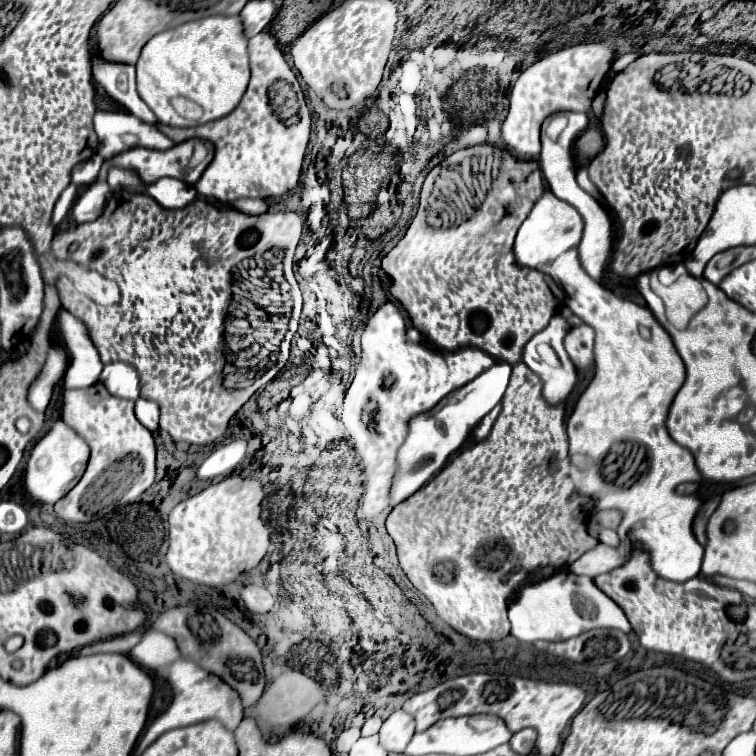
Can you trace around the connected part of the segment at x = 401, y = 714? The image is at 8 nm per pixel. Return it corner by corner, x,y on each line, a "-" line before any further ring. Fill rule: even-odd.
399,709
383,723
383,727
379,731
381,745
387,751
401,753
407,747
409,739
413,737
413,729
415,729
413,717
409,713
405,713
403,709

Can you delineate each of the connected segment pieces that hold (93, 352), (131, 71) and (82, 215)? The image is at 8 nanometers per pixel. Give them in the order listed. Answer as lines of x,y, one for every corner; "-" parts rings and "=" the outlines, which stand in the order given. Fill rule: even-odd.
59,307
57,331
59,337
63,339
65,349
71,355
71,365
65,373
63,385
71,389
71,387
89,387
91,383
97,383
103,363
83,321
71,315
65,307
=
95,53
93,79
107,91
111,99
123,105
131,115
141,119
147,125
157,125
157,117
153,111
141,101
135,89
135,65
123,65
115,61
107,61
101,53
=
91,183
81,195
79,199
75,199
73,207
71,207
71,217
75,223
89,223
89,221
95,221
103,207
105,207
105,201
109,197
109,187
107,185
97,185

